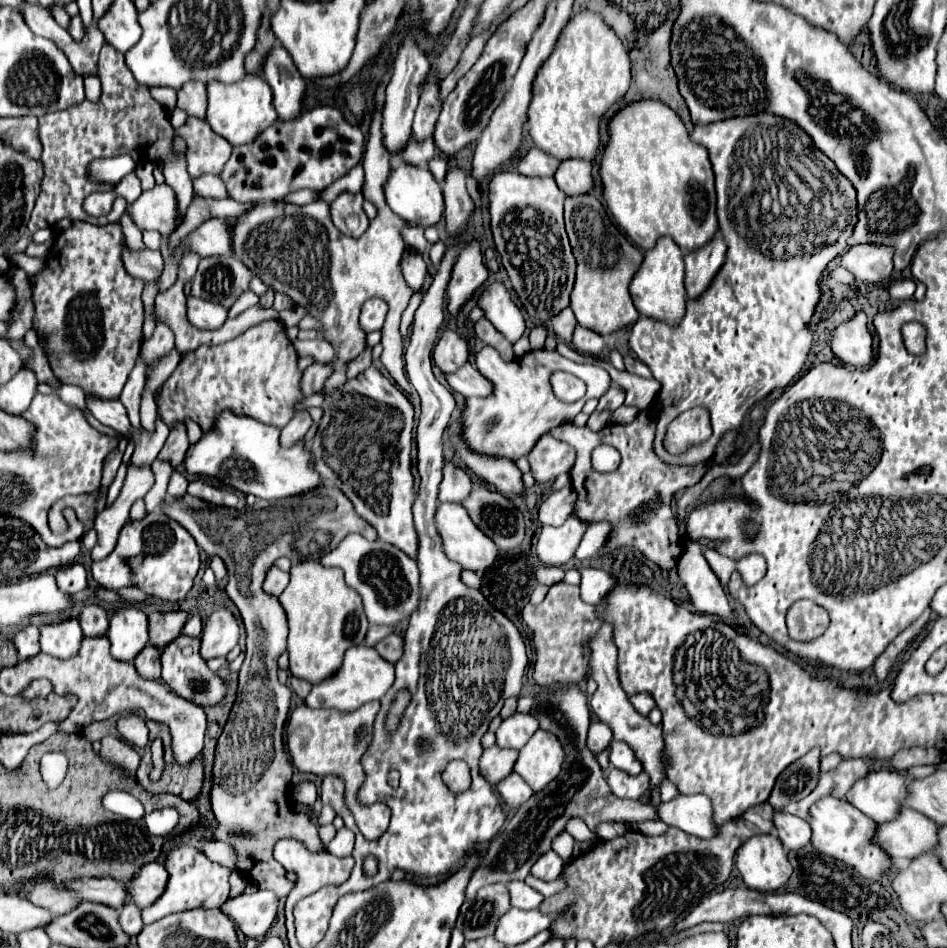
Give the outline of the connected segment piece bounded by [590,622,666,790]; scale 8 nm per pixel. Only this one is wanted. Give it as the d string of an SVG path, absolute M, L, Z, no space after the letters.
M604 622L600 626L596 636L590 640L590 648L592 648L590 678L594 678L594 682L598 684L598 688L596 688L596 692L592 694L592 700L590 700L592 712L598 720L606 722L612 728L612 734L614 734L616 740L624 740L634 748L636 756L642 760L644 770L650 774L650 788L654 790L654 788L658 788L662 776L666 776L666 764L664 764L664 758L662 758L662 750L664 750L662 728L652 726L646 716L640 716L634 710L634 706L630 704L626 692L622 690L622 686L618 682L618 672L616 672L618 648L616 648L616 642L614 642L614 628L610 628L610 624Z

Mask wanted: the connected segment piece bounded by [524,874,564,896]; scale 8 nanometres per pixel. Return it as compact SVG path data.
M526 876L526 880L524 880L530 888L534 888L534 890L538 890L542 896L552 896L552 894L556 894L558 890L562 890L562 880L554 880L554 882L542 882L542 880L538 880L538 878L534 878L534 876Z

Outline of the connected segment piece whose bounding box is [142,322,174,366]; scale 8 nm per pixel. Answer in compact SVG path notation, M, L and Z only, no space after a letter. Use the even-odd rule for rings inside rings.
M156 322L154 334L142 346L142 356L144 356L146 366L158 360L160 356L166 356L172 348L174 348L174 334L162 322Z

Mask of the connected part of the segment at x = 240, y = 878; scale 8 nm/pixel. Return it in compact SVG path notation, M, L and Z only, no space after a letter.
M234 872L234 874L230 876L230 896L242 894L244 888L246 888L246 878L244 878L244 874Z

